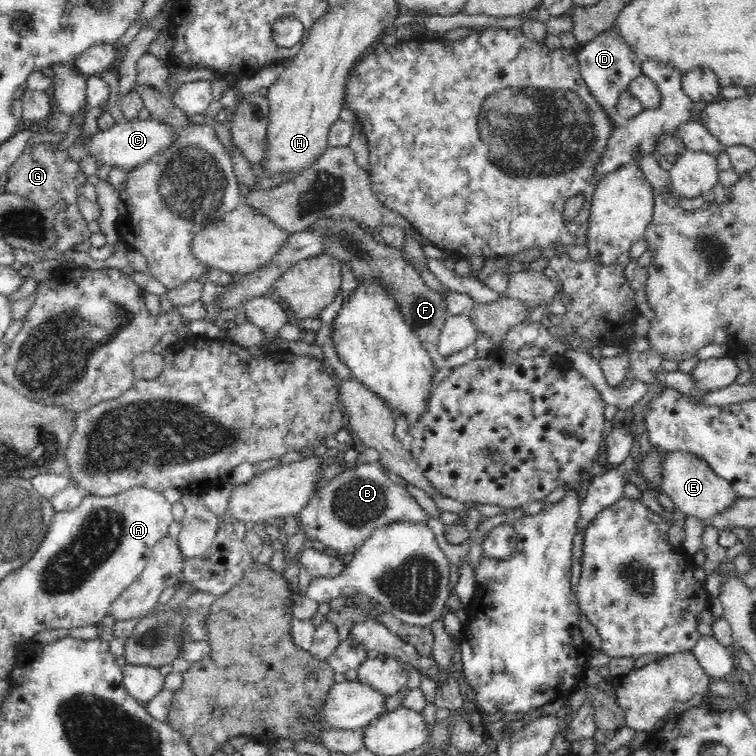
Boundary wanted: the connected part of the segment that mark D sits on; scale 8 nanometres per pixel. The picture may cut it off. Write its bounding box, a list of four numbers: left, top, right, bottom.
[577,29,643,117]

